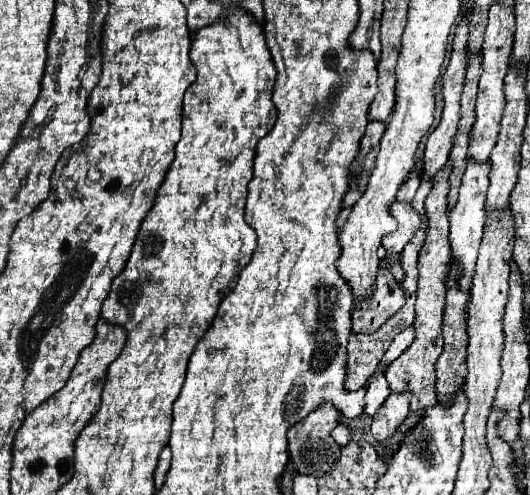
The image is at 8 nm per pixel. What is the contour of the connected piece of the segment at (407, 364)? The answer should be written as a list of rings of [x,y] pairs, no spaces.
[[[448,166],[436,174],[432,182],[432,190],[426,198],[426,216],[428,216],[428,230],[424,246],[418,254],[418,290],[416,290],[416,318],[414,318],[414,342],[388,366],[386,380],[392,392],[410,390],[412,392],[412,410],[424,410],[424,406],[432,406],[436,402],[436,360],[442,352],[442,314],[446,304],[446,280],[450,270],[452,254],[448,250],[448,208],[446,208],[446,194],[448,194]]]

